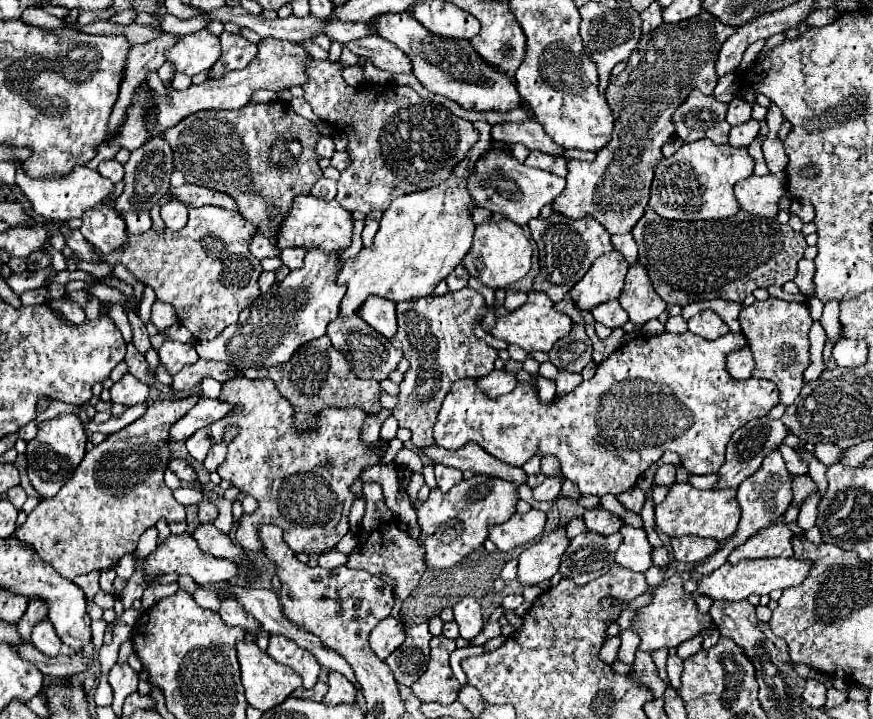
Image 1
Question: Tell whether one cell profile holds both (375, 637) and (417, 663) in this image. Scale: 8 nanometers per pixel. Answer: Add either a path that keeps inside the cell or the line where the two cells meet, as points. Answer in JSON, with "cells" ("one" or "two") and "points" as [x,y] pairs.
{"cells":"two","points":[[385,661],[405,641],[406,629]]}

